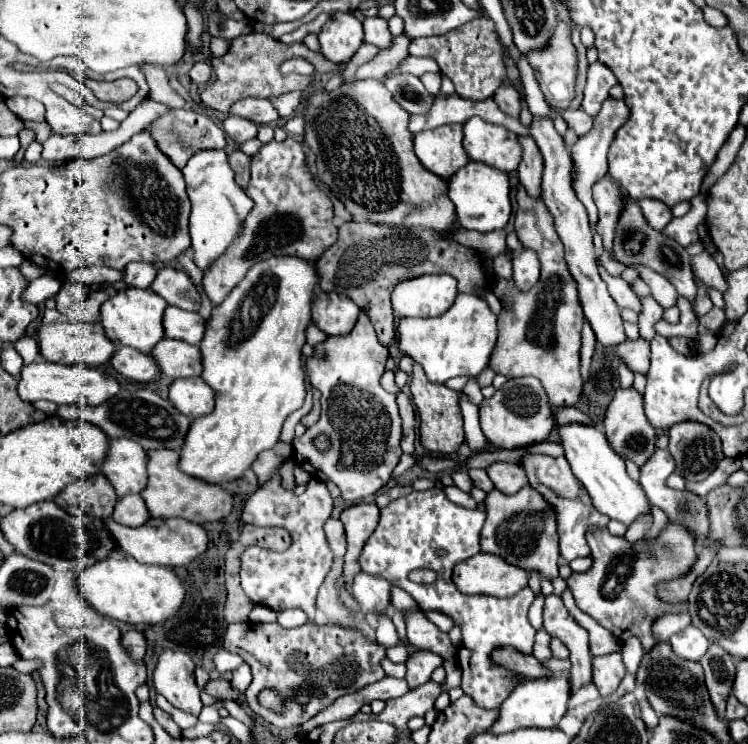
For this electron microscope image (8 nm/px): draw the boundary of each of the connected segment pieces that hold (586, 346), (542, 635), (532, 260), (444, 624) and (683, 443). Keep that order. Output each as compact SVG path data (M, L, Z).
M586 322L584 328L582 328L582 374L584 374L584 380L588 378L588 368L590 368L590 358L592 358L592 352L594 352L594 346L596 346L596 338L594 338L594 332L590 328L590 324Z
M542 628L536 632L536 644L534 644L534 656L540 660L540 662L546 662L552 658L552 650L550 650L550 634Z
M522 250L522 252L514 252L514 284L518 290L522 292L528 292L536 282L538 282L538 276L540 276L540 262L536 258L536 252L532 250Z
M422 610L422 614L424 614L430 622L434 622L442 632L448 633L450 628L454 626L454 622L452 622L446 614L442 614L442 612L424 612L424 610Z
M680 422L670 428L668 452L682 476L692 474L692 482L706 480L724 458L720 440L708 426L698 422Z

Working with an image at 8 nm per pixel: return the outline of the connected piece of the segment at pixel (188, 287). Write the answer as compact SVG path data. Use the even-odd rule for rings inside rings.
M170 266L160 268L150 288L172 306L178 306L182 310L198 310L200 294L184 270Z

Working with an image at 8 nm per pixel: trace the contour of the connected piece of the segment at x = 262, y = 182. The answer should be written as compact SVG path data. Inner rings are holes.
M286 138L280 144L272 140L260 148L260 154L252 156L252 178L246 186L246 194L254 200L254 208L248 214L248 222L244 222L240 238L236 238L236 246L232 246L212 270L206 270L202 278L202 288L212 306L218 306L256 262L270 256L298 256L314 264L320 254L336 242L332 202L312 180L304 158L302 144L294 138Z

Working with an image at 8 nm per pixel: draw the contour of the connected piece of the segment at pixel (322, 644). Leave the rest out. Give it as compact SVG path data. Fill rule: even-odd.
M242 622L242 624L230 624L230 626L228 626L228 630L226 630L226 636L224 636L224 648L226 648L228 652L236 652L236 654L240 654L240 656L242 656L242 658L246 660L246 664L250 664L250 668L252 668L252 676L254 676L254 680L252 680L252 684L248 686L248 690L244 692L244 696L246 696L246 702L248 702L248 706L252 708L252 712L254 712L254 714L258 714L258 716L260 716L266 722L272 724L272 726L276 726L276 728L292 728L292 726L302 726L302 724L304 724L306 720L310 720L310 718L312 718L312 716L316 716L316 714L318 714L320 710L324 710L326 706L330 706L330 704L332 704L332 702L334 702L336 698L340 698L340 696L344 696L344 694L352 694L352 692L356 692L356 690L360 690L360 688L364 688L364 686L368 686L368 684L372 684L372 682L378 682L378 680L382 680L382 678L386 676L386 674L384 674L384 670L382 670L382 666L380 666L380 660L384 658L384 646L380 646L380 644L372 644L372 642L368 642L368 640L366 640L366 638L364 638L364 636L362 636L360 632L356 632L356 630L342 630L342 628L338 628L338 626L322 626L322 628L318 628L318 626L312 626L312 624L304 624L304 626L300 626L300 628L290 628L290 630L286 630L286 628L282 628L282 626L278 626L276 622L274 622L274 624L258 624L258 626L250 626L250 624L246 624L246 622ZM290 656L292 656L292 658L296 658L296 656L298 656L298 658L302 658L302 660L294 660L294 664L298 664L298 662L302 662L302 664L298 664L298 666L294 666L294 664L292 664L292 666L290 666L290 664L288 664L288 658L290 658ZM262 688L278 688L278 690L282 692L282 696L284 696L284 700L285 700L284 713L278 714L274 712L272 709L262 708L262 706L258 704L258 700L256 700L256 696L258 696L258 692L260 692ZM304 688L308 688L308 694L310 694L310 700L308 700L306 704L304 704L304 702L298 702L298 692L304 692Z

